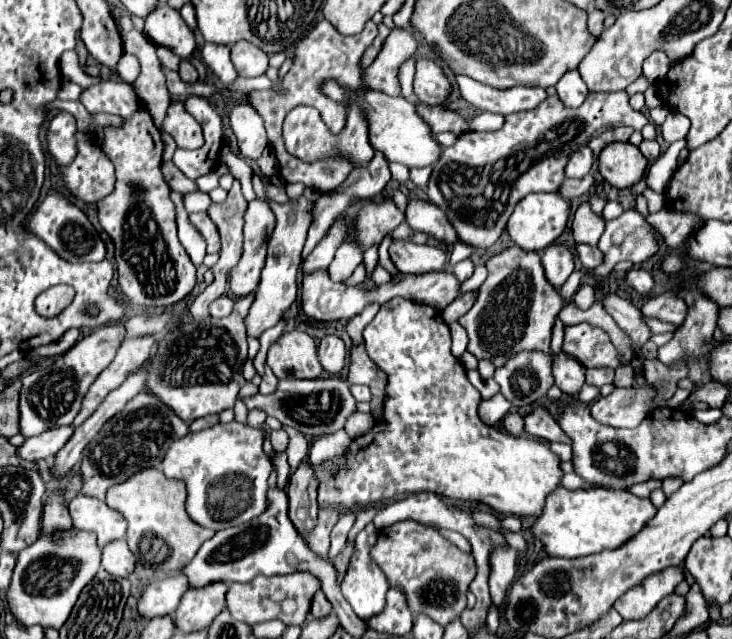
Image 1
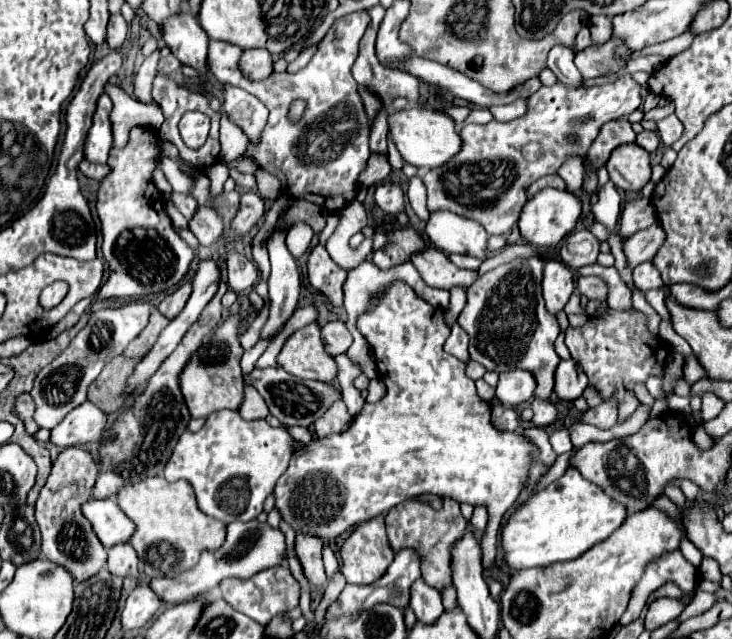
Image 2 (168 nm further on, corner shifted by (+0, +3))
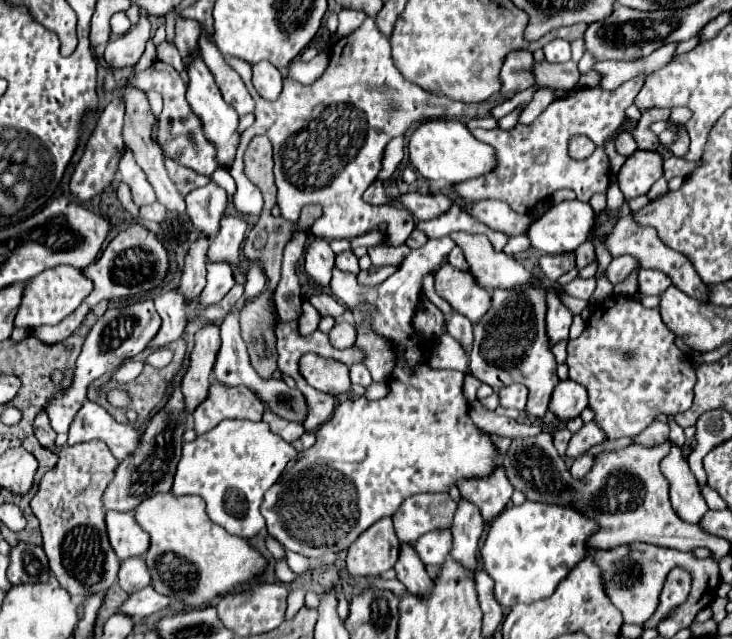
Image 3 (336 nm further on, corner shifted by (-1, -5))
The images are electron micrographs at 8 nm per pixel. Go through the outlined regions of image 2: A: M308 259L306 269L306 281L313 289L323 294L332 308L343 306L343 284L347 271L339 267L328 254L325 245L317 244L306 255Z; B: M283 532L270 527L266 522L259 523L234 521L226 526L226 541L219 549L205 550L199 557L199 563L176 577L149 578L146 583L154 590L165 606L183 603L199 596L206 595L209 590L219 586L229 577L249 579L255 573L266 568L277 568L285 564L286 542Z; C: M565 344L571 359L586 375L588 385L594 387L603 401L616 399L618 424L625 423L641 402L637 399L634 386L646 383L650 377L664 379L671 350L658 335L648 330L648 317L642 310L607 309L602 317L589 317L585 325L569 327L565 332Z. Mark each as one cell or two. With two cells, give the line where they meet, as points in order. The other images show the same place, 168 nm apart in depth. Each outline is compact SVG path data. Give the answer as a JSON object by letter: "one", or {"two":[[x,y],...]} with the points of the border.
{"A":"one","B":"one","C":"one"}

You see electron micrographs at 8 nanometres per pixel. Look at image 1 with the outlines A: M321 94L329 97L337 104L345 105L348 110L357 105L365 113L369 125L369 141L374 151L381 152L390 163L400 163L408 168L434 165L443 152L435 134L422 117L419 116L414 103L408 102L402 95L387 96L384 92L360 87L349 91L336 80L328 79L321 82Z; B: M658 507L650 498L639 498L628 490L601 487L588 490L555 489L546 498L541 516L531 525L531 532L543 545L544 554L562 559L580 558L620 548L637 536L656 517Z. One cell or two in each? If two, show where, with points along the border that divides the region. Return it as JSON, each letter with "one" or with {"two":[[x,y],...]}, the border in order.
{"A":"one","B":"one"}

